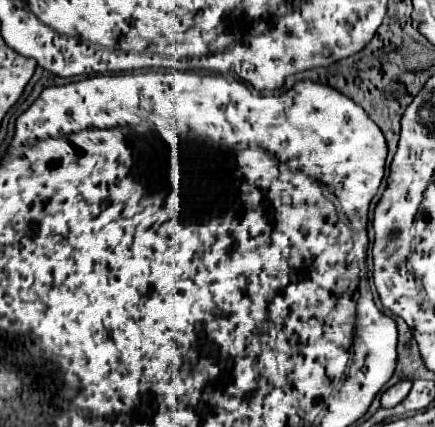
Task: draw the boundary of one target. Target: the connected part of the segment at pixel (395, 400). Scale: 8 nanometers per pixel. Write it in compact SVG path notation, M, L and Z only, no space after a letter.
M401 380L401 382L397 382L395 386L391 386L391 388L381 396L381 406L383 406L383 408L393 408L393 406L401 404L401 402L407 398L411 386L413 386L411 380Z

